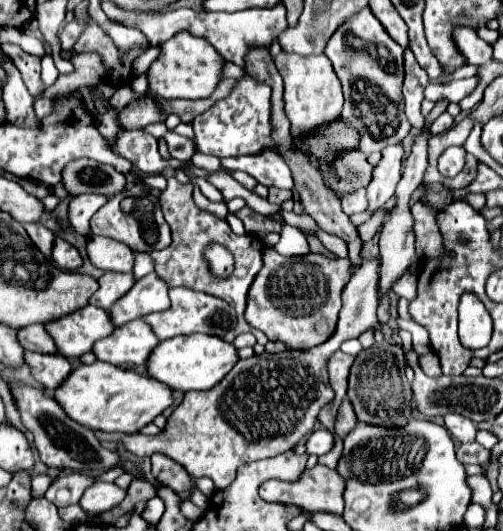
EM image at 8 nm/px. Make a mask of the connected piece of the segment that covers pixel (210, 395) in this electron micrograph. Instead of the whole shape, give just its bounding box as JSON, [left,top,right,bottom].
[95,259,379,489]

